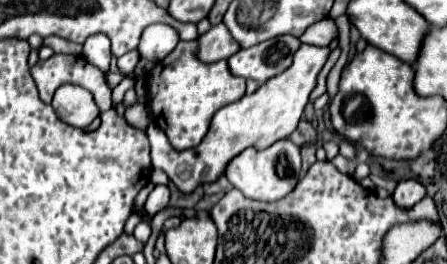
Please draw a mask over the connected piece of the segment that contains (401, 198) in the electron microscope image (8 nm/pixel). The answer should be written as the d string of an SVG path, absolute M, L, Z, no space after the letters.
M414 179L408 181L398 181L392 197L400 207L412 207L414 203L418 203L422 197L426 195L424 187L420 187L420 183L416 183Z

